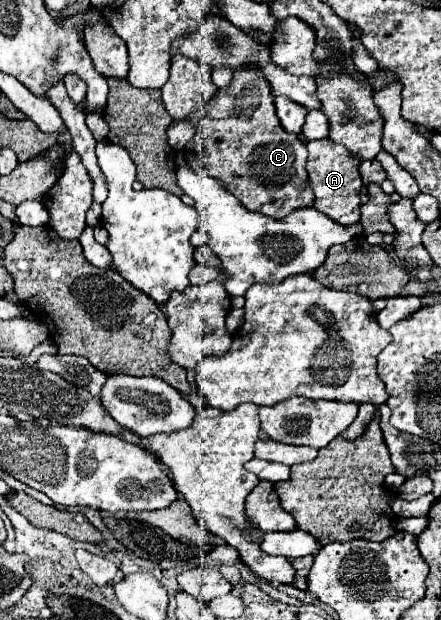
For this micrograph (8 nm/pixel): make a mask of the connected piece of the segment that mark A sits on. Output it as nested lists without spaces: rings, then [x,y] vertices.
[[[320,139],[320,141],[310,141],[306,143],[308,147],[308,163],[306,171],[310,177],[310,187],[316,195],[314,209],[326,213],[330,219],[338,221],[340,225],[354,225],[360,221],[360,205],[362,205],[362,179],[358,173],[360,159],[354,159],[346,151],[346,147],[338,143],[330,143],[330,139]]]

